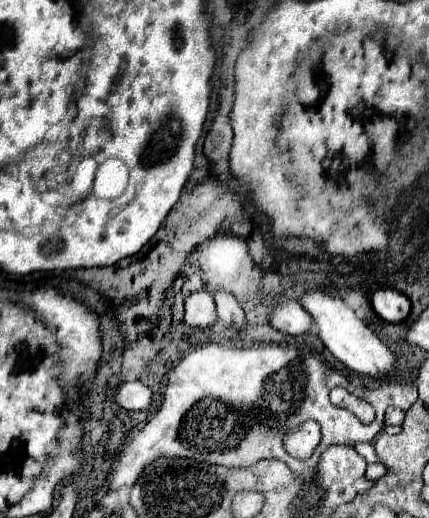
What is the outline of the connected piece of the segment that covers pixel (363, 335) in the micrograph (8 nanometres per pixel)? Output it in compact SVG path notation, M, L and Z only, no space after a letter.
M307 291L305 295L299 297L299 303L313 317L313 323L317 325L317 335L321 337L323 345L351 371L371 377L381 377L387 371L391 371L395 363L395 355L381 343L381 339L361 319L355 317L353 309L349 309L337 295L329 295L325 291Z

